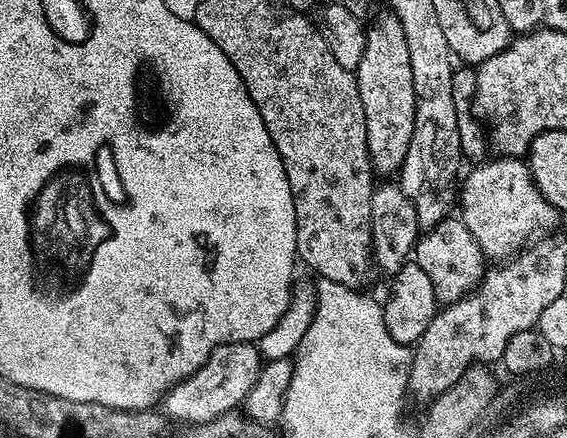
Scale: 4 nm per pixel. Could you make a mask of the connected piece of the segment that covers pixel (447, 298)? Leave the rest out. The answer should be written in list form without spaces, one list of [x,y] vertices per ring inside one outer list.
[[[459,218],[445,219],[424,231],[414,247],[413,260],[425,270],[425,274],[429,274],[429,282],[435,287],[435,299],[443,306],[458,304],[470,297],[478,289],[485,271],[484,254]]]

